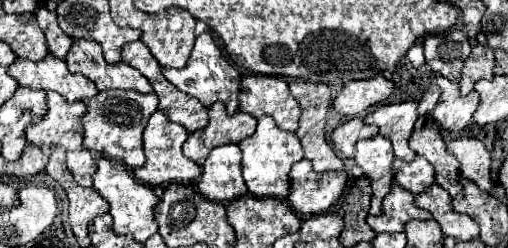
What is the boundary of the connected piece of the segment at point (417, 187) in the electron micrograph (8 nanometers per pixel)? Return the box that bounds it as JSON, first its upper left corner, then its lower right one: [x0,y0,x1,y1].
[392,156,434,194]

